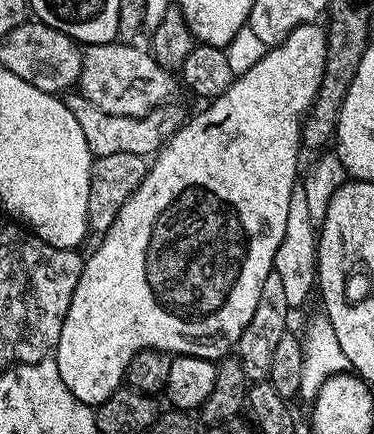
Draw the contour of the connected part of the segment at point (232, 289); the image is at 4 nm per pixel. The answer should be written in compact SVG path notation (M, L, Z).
M317 22L300 25L283 43L269 48L266 56L255 67L248 69L248 73L237 76L222 96L209 100L204 106L206 108L195 119L187 118L153 156L144 181L134 190L132 197L124 201L116 221L101 236L102 244L91 253L90 259L88 255L83 262L76 293L72 293L72 305L68 305L68 313L64 317L60 341L56 348L60 377L64 385L68 385L72 397L91 405L100 404L112 397L112 393L116 393L123 386L132 357L136 357L136 353L141 351L165 351L171 356L191 355L218 361L237 348L238 339L256 310L260 289L263 288L270 271L274 269L276 249L280 249L280 241L284 241L284 225L288 222L288 201L292 201L292 189L300 179L298 151L300 152L302 147L303 119L309 114L321 87L321 78L324 77L327 32L318 26Z

